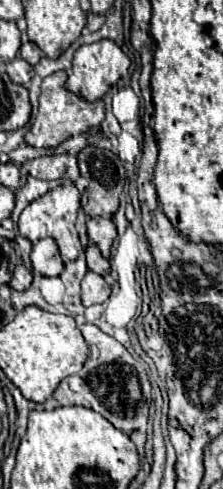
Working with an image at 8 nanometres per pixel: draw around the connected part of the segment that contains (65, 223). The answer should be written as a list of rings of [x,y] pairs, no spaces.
[[[65,183],[59,185],[55,189],[51,189],[49,193],[45,193],[43,197],[35,199],[33,203],[29,203],[25,207],[25,211],[19,217],[19,233],[29,239],[31,243],[39,241],[39,239],[55,239],[55,243],[59,245],[61,257],[63,261],[75,261],[81,249],[79,237],[77,237],[77,229],[75,229],[75,219],[77,219],[77,211],[81,207],[81,195],[77,191],[77,187],[73,183]]]

